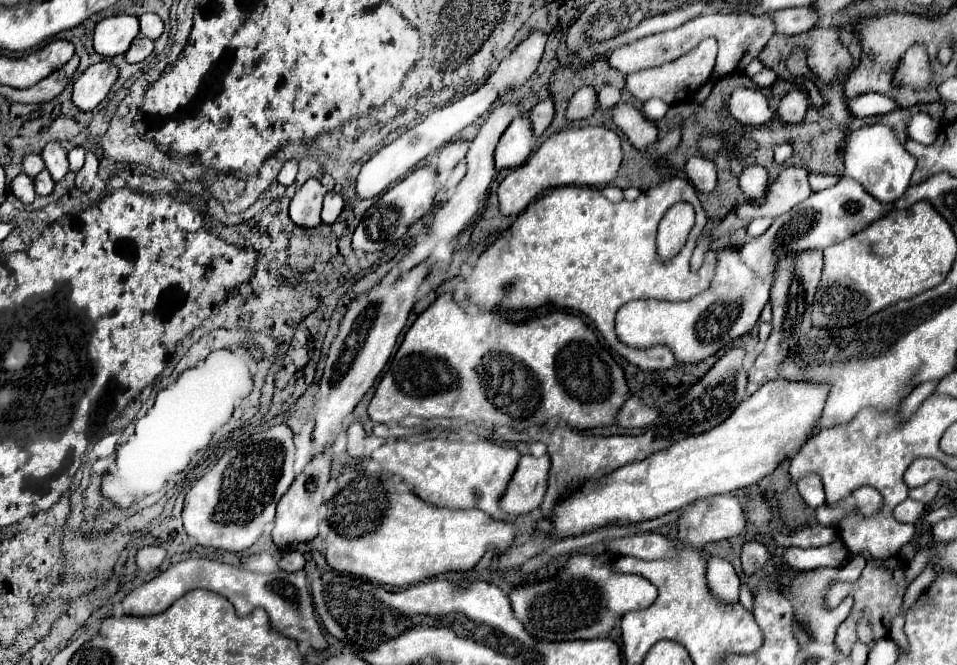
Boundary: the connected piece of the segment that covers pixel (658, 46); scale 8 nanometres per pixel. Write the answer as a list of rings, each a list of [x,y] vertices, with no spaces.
[[[700,15],[694,21],[688,21],[676,29],[662,31],[656,35],[642,37],[640,41],[628,43],[624,47],[618,47],[610,55],[610,65],[618,69],[624,75],[636,73],[640,69],[658,67],[670,61],[676,61],[678,57],[692,51],[702,39],[714,37],[718,41],[718,59],[714,71],[718,75],[728,75],[732,71],[744,71],[752,61],[756,61],[756,51],[764,49],[768,39],[774,35],[774,23],[768,15],[756,17],[756,15]]]

